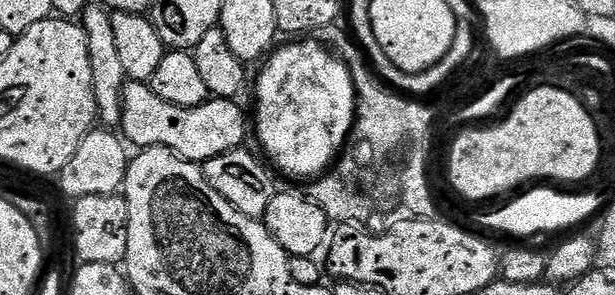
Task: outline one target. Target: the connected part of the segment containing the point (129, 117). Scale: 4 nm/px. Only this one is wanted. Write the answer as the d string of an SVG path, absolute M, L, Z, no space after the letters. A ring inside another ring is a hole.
M131 80L122 92L120 132L135 149L169 148L184 160L205 162L247 143L246 116L234 104L230 98L211 98L195 108L172 106L153 92L149 83Z

